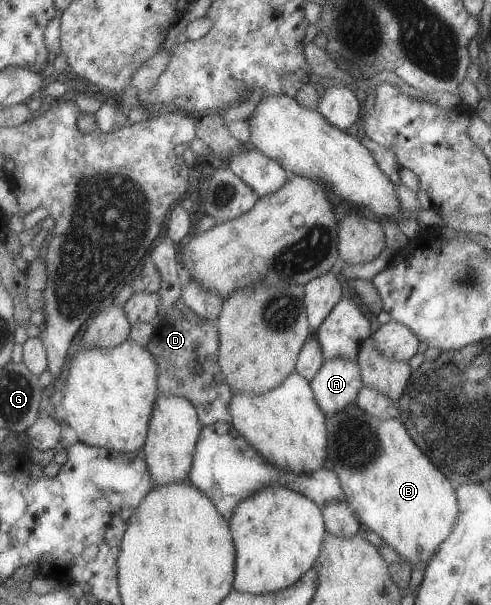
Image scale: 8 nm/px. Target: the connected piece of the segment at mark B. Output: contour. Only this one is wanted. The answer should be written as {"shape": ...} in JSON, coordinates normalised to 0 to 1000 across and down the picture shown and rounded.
{"shape":[[[725,666],[664,691],[668,757],[680,765],[678,779],[686,783],[715,845],[741,874],[776,888],[839,939],[845,932],[868,939],[894,902],[919,884],[935,851],[923,797],[898,783],[874,754],[853,742],[813,694],[766,691]]]}

